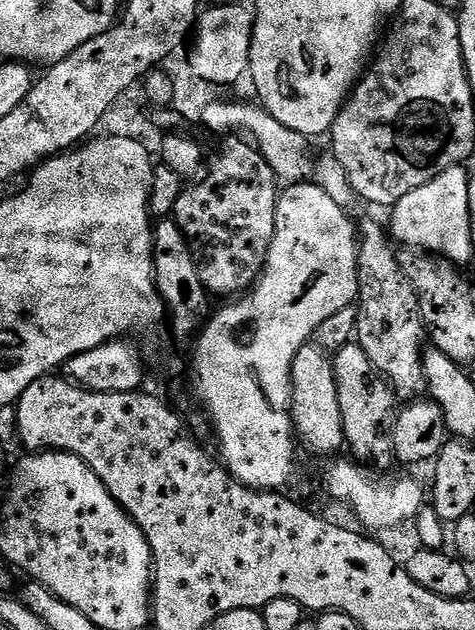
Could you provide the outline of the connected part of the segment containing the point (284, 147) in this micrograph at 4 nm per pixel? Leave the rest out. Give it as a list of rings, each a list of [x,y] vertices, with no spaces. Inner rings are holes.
[[[215,101],[203,111],[200,120],[202,127],[206,126],[213,134],[224,135],[226,132],[240,132],[246,134],[263,152],[263,158],[270,164],[275,172],[278,183],[296,185],[309,172],[309,158],[307,156],[306,137],[297,133],[281,121],[275,120],[263,106],[254,103]],[[224,130],[229,130],[225,131]]]

